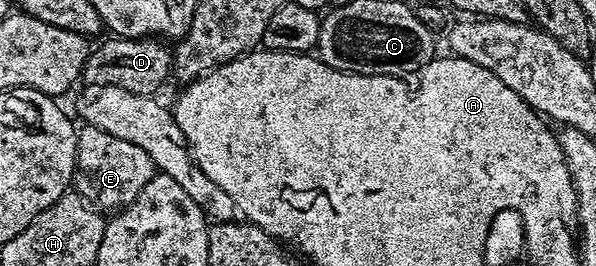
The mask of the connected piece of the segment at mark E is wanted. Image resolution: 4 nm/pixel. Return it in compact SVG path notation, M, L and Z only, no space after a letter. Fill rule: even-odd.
M84 125L78 131L79 143L75 149L75 176L73 186L84 198L90 200L95 209L100 212L118 212L124 210L133 200L137 200L137 192L149 184L149 180L155 175L155 162L145 152L145 148L137 148L137 144L129 144L129 140L118 139L101 128Z

